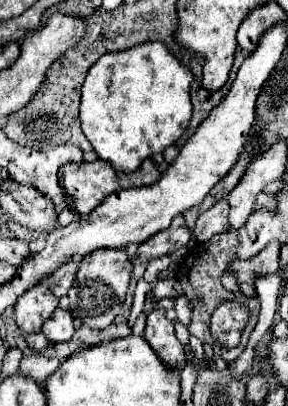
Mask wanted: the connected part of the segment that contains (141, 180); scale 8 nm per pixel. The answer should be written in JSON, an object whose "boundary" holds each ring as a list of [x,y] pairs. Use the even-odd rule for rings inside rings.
{"boundary":[[[96,159],[96,161],[80,163],[66,163],[60,167],[60,181],[62,187],[66,189],[66,193],[72,199],[72,207],[80,213],[80,215],[88,215],[94,207],[98,207],[98,203],[110,195],[110,191],[118,191],[124,187],[140,187],[140,185],[150,185],[152,181],[156,181],[160,177],[160,167],[152,161],[146,159],[146,163],[136,171],[136,173],[118,173],[114,171],[114,167],[108,161]]]}

